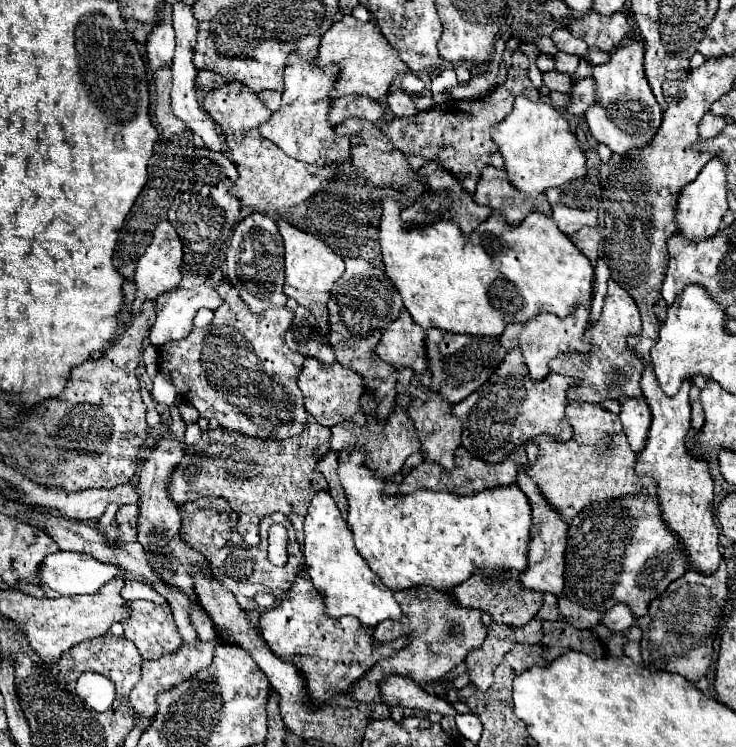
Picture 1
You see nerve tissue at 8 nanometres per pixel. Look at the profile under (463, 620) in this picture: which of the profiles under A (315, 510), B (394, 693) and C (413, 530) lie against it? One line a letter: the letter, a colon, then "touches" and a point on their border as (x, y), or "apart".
A: touches (392, 619)
B: touches (402, 676)
C: touches (407, 589)

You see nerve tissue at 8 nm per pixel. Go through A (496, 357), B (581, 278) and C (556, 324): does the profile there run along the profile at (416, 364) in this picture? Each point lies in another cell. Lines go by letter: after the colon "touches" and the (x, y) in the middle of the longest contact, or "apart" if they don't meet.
A: touches (425, 359)
B: touches (413, 320)
C: apart

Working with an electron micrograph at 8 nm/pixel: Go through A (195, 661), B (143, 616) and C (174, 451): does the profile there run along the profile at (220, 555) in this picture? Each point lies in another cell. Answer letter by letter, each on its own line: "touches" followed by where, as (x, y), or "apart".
A: apart
B: apart
C: touches (193, 548)

